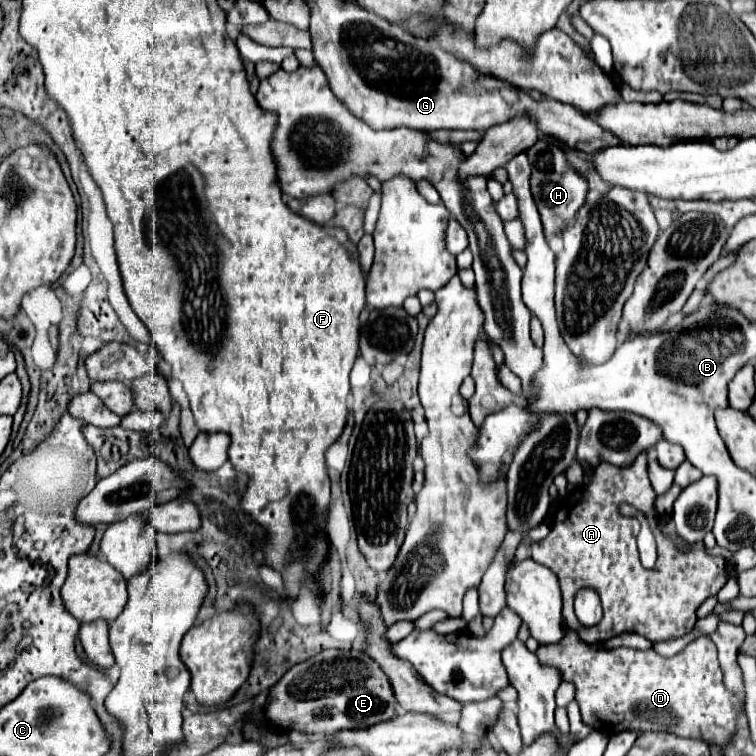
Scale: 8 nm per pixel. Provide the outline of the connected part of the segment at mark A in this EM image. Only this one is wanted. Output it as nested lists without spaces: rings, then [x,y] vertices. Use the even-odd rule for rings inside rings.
[[[640,453],[628,467],[602,463],[594,469],[590,483],[572,489],[554,515],[552,529],[546,539],[532,543],[532,559],[552,569],[560,579],[564,597],[562,617],[570,629],[576,629],[586,643],[602,643],[614,633],[638,633],[646,639],[664,641],[682,637],[696,623],[698,605],[716,595],[728,581],[728,563],[724,557],[708,555],[704,543],[686,543],[688,551],[676,547],[660,529],[658,513],[654,507],[656,493],[648,479],[646,453]],[[626,501],[640,509],[658,543],[658,561],[652,569],[644,569],[638,557],[636,535],[640,521],[622,517],[618,505]],[[590,587],[600,593],[604,617],[598,625],[584,629],[574,615],[574,591]]]

